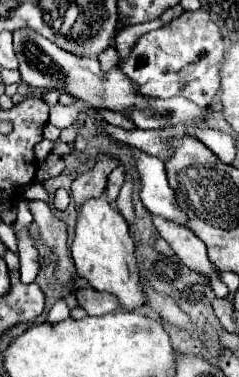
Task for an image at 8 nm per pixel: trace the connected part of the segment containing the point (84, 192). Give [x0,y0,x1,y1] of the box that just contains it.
[71,154,119,208]

